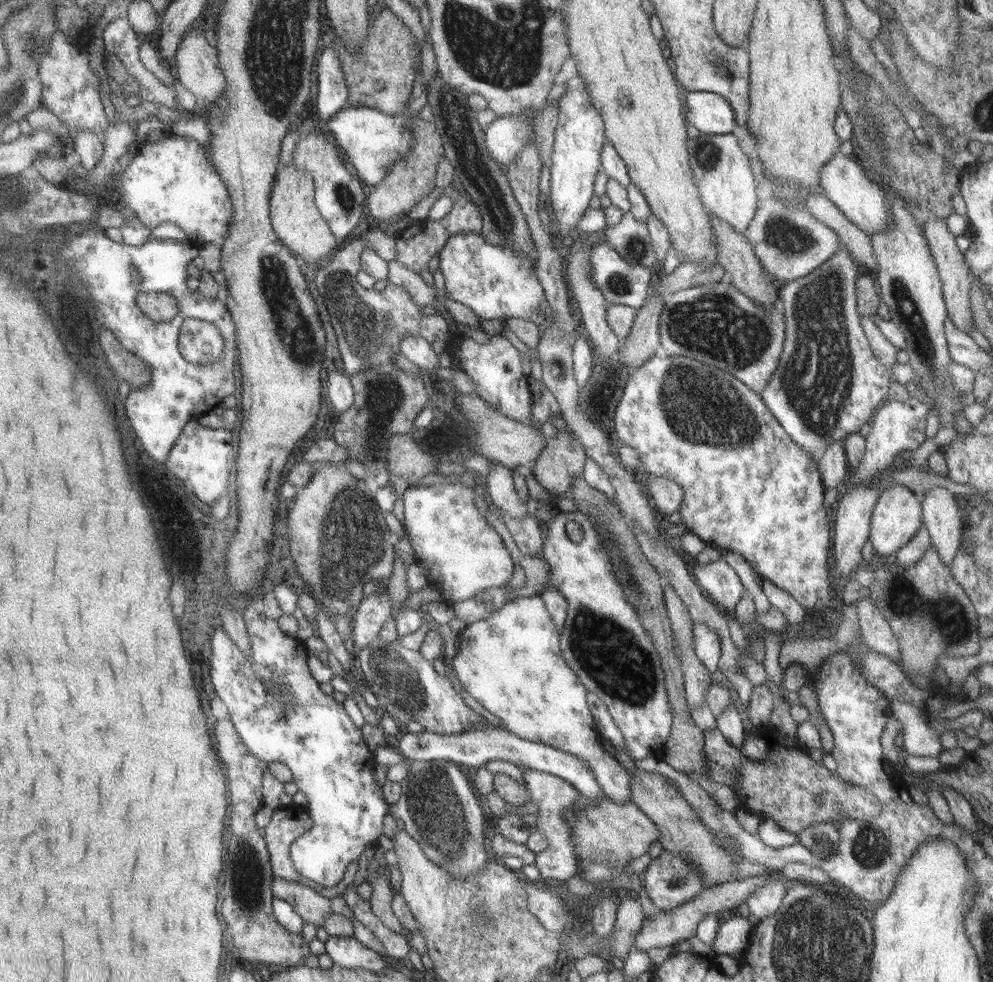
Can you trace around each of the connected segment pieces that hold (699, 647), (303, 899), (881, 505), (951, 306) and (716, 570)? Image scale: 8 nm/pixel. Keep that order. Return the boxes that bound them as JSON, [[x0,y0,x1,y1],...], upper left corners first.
[[692,623,721,672],[272,877,355,929],[870,484,923,559],[924,216,974,334],[690,556,745,612]]

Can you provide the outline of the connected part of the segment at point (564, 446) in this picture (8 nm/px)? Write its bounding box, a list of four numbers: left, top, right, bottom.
[531,430,588,495]

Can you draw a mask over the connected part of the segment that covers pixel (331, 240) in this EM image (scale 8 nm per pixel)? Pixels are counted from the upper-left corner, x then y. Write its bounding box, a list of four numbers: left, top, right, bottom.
[271,162,338,264]

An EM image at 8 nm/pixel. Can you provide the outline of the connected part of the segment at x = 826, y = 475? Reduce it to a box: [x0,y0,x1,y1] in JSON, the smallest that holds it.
[818,441,848,489]

